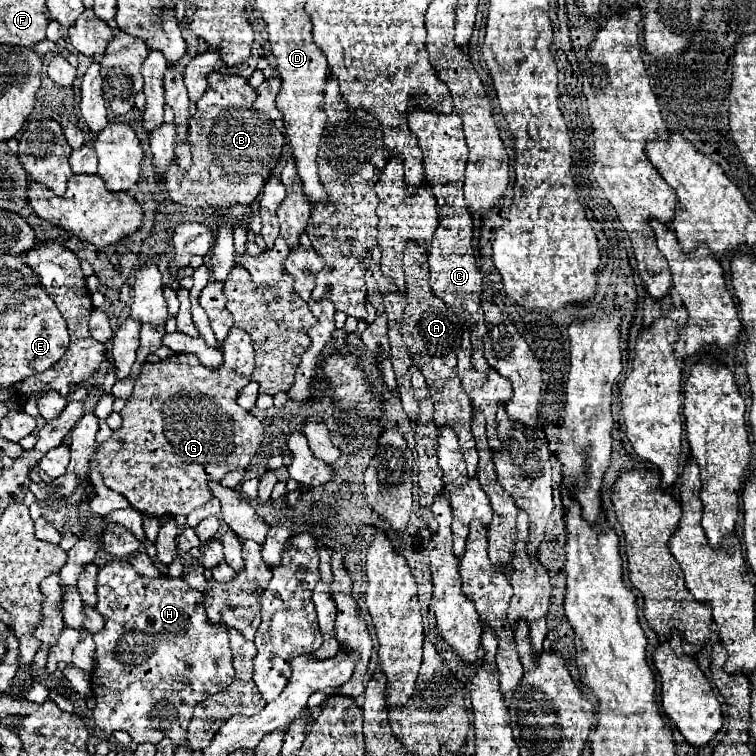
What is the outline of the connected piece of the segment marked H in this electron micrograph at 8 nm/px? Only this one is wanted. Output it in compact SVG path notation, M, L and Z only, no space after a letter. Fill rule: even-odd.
M111 560L99 570L97 612L105 618L105 628L93 636L97 648L91 684L97 702L93 718L101 730L107 734L125 730L135 744L159 744L163 738L171 738L173 746L179 748L187 742L187 726L195 704L225 690L235 676L227 626L213 624L207 618L203 602L205 596L189 588L182 577L145 578L127 560Z

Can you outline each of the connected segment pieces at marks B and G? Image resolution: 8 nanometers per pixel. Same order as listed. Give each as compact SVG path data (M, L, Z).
M211 72L207 76L207 90L201 100L197 100L197 114L195 118L189 120L189 130L187 130L187 144L193 154L193 164L189 172L183 172L177 162L173 160L163 176L163 184L167 188L167 194L173 202L191 206L191 208L227 208L235 202L241 204L251 204L263 190L263 184L267 182L269 174L275 170L281 152L283 152L283 132L265 116L263 112L257 112L253 108L253 100L257 98L255 90L249 86L249 82L241 76L231 76L231 74L219 74Z
M233 326L227 340L219 344L219 350L223 352L223 366L217 370L207 370L193 354L173 354L157 364L145 362L141 366L141 376L133 386L133 394L119 412L123 418L121 428L117 428L97 450L105 486L123 494L143 516L189 516L191 510L213 498L207 482L221 482L227 472L247 468L263 440L261 422L237 404L237 394L249 384L255 368L251 336Z

